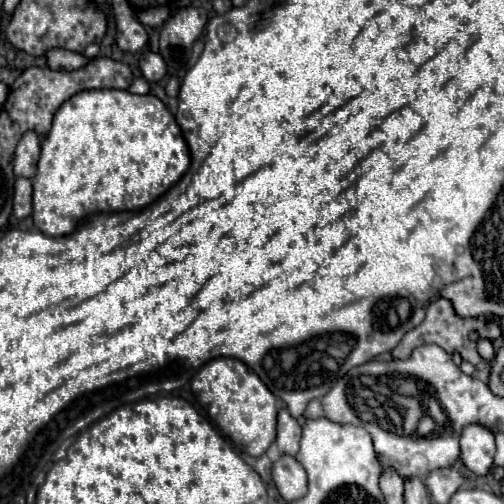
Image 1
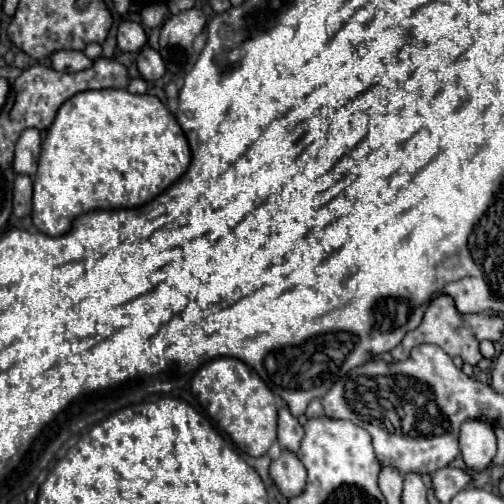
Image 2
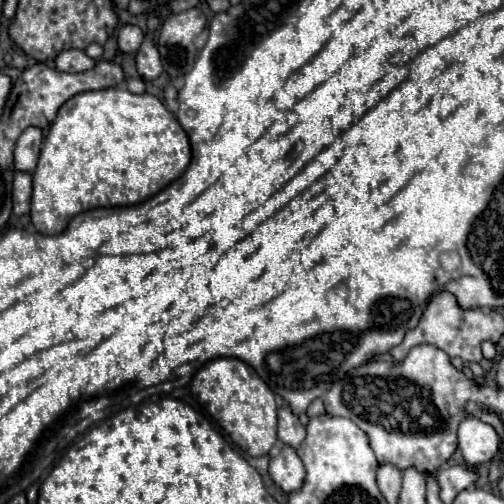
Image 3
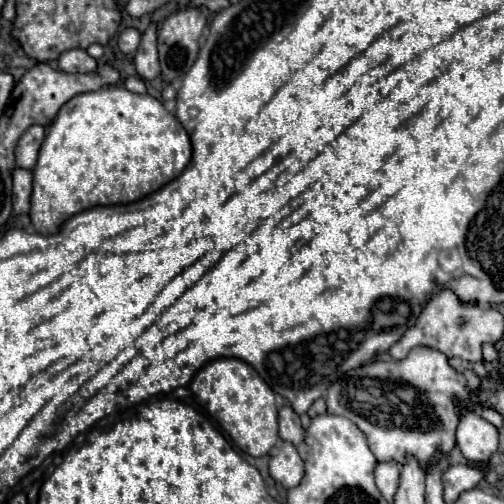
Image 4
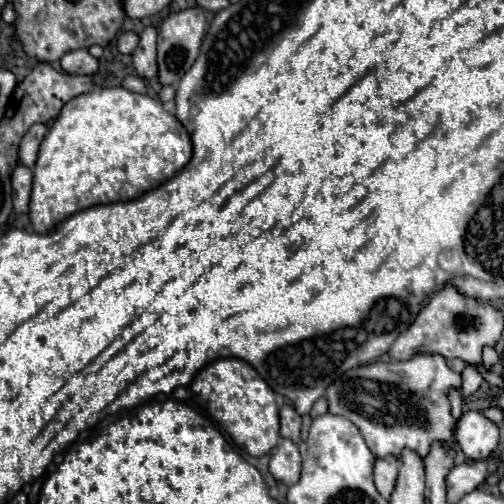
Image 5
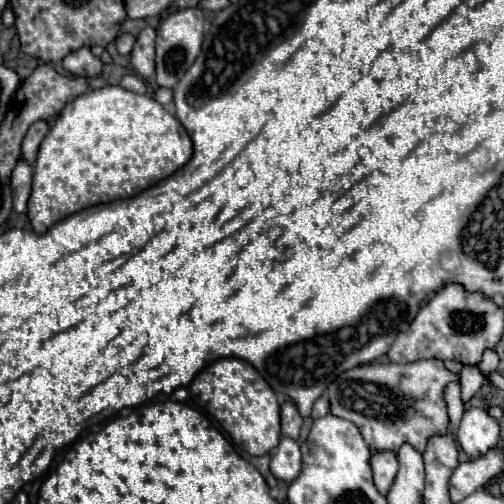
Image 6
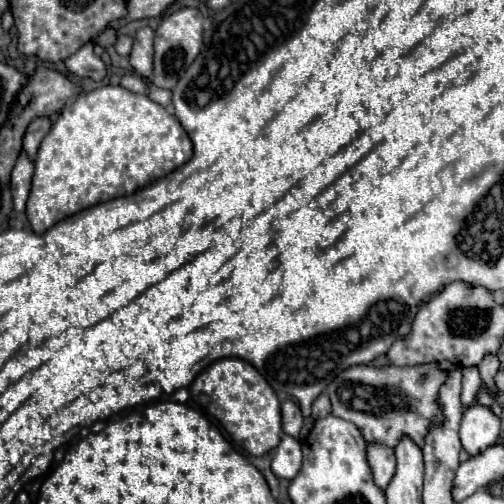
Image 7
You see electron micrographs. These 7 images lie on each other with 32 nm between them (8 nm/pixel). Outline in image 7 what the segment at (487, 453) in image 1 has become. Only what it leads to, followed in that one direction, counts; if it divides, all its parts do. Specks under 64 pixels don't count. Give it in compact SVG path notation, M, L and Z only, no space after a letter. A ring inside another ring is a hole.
M470 406L460 422L460 442L470 456L478 456L488 446L494 446L500 436L500 418L486 406Z

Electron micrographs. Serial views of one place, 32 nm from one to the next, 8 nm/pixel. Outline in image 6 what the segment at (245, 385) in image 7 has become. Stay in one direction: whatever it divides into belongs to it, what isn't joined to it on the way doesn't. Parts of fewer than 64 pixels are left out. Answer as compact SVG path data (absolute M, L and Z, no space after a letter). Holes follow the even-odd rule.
M220 358L206 366L190 384L196 402L206 408L230 438L248 454L264 456L278 446L280 440L280 406L274 390L256 372L256 368L240 358Z

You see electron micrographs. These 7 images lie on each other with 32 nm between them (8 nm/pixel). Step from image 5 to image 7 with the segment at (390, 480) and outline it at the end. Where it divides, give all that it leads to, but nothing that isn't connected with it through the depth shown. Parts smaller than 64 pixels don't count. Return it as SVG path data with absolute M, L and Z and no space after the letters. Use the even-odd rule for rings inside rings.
M368 444L368 462L374 472L374 482L380 490L386 490L394 472L396 472L396 458L392 448L384 448L378 444Z

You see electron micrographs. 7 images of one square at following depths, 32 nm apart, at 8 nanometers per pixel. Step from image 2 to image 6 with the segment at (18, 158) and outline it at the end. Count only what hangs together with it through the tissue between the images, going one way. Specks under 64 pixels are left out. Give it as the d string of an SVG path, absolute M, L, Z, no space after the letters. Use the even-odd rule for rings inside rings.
M36 122L36 124L32 124L28 128L28 132L26 132L24 140L22 140L22 154L20 154L22 160L28 160L28 164L36 162L38 148L40 148L40 142L46 136L46 132L48 132L48 124L46 122Z

